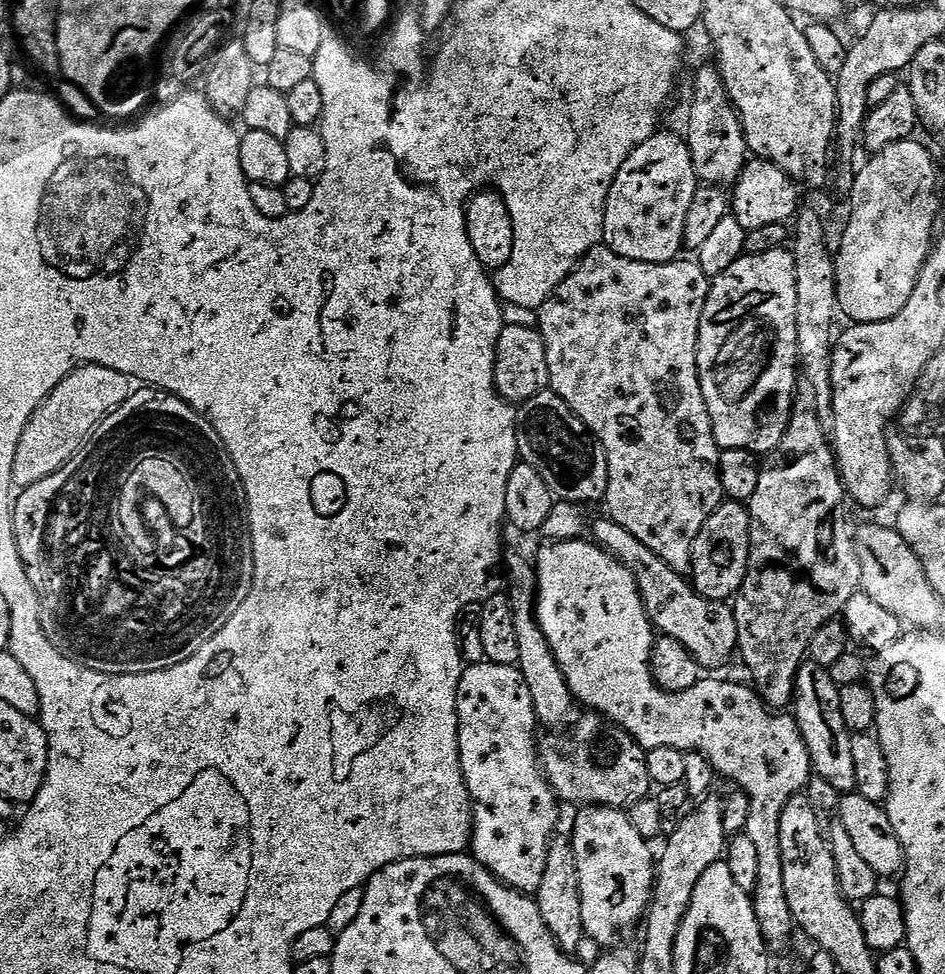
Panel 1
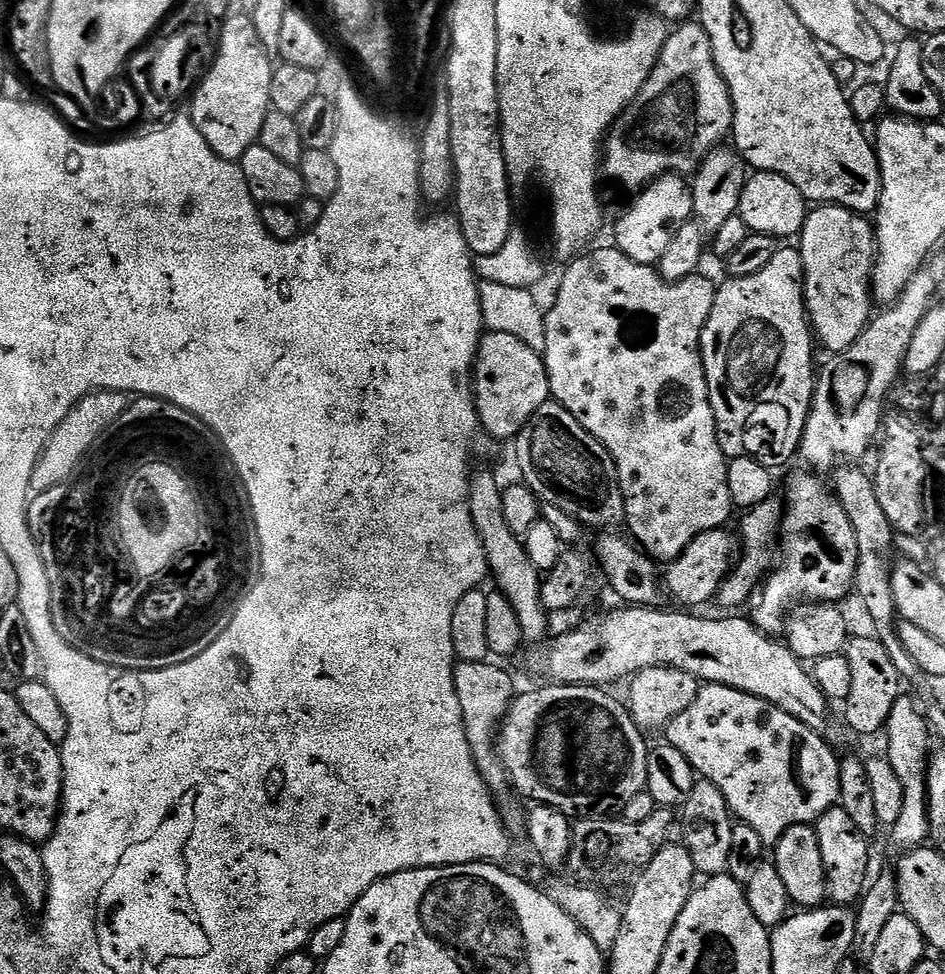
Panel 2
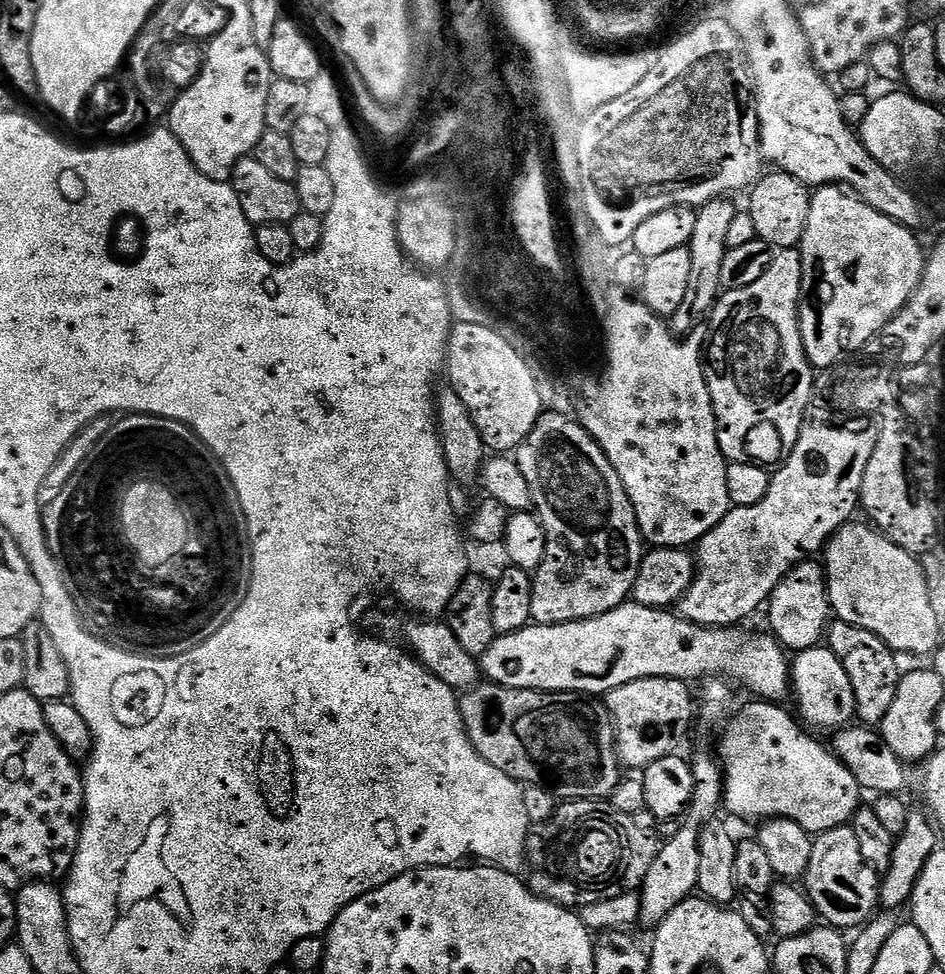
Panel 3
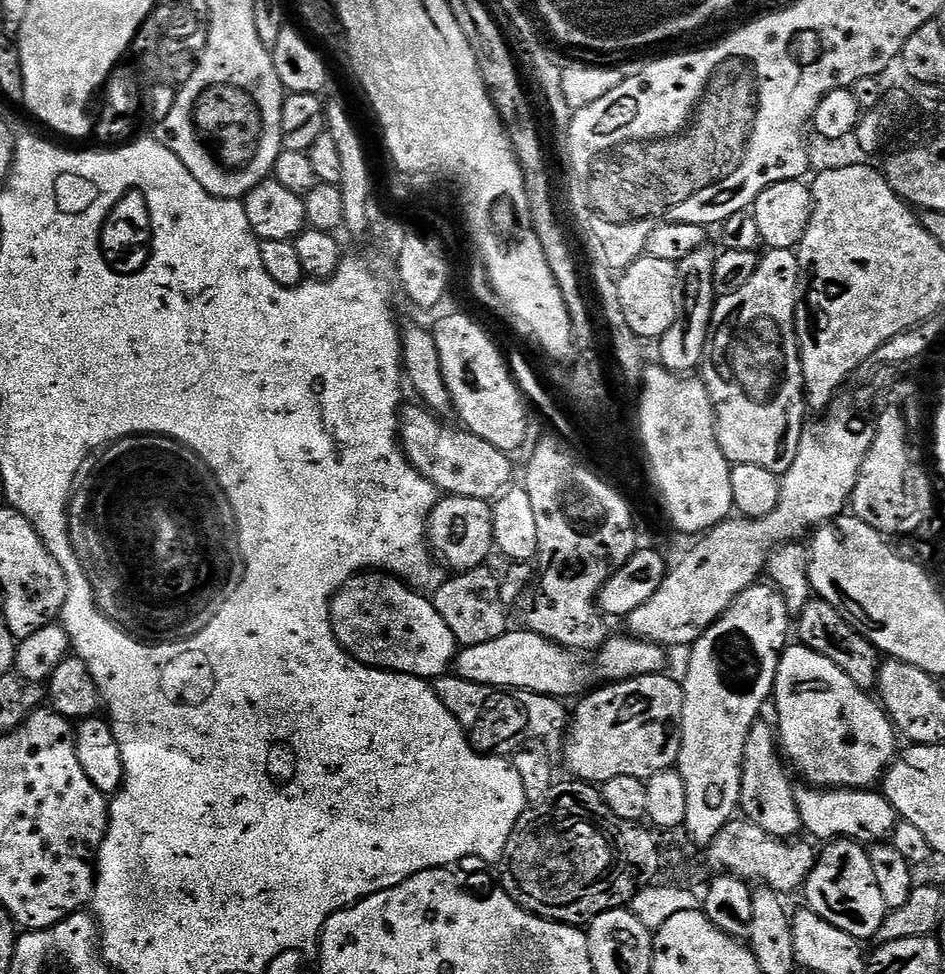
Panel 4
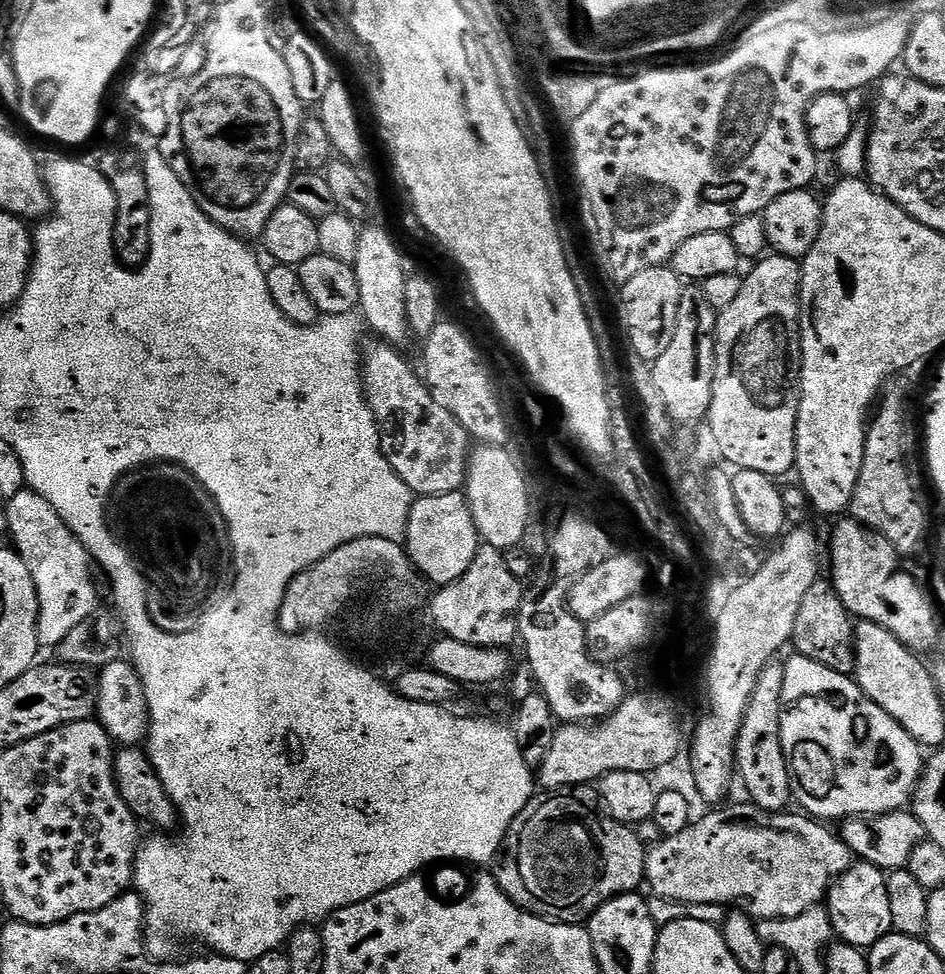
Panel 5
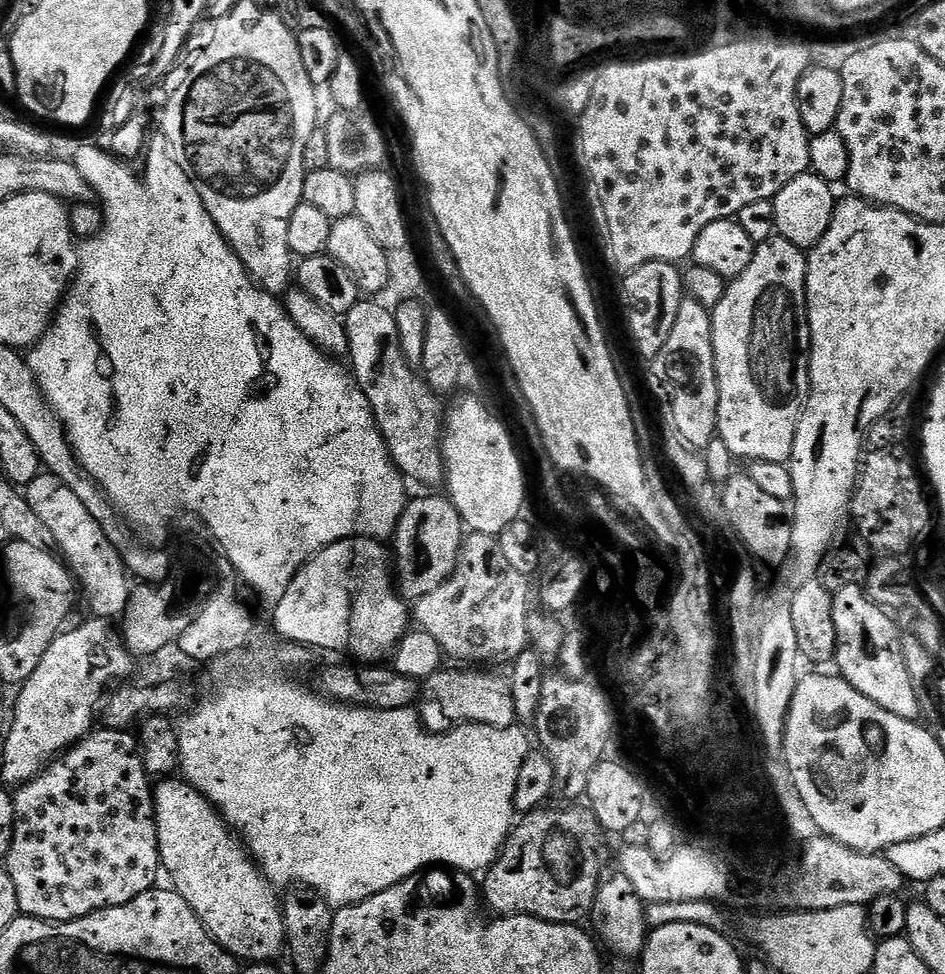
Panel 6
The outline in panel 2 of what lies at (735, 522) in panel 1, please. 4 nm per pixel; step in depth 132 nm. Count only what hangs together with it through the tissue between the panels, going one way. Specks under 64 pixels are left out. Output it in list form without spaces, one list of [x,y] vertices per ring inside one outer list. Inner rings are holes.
[[[722,527],[698,534],[698,538],[686,546],[684,553],[667,565],[668,592],[680,603],[677,605],[696,610],[699,604],[717,599],[717,592],[741,557],[741,539],[735,531],[728,531],[727,527]]]

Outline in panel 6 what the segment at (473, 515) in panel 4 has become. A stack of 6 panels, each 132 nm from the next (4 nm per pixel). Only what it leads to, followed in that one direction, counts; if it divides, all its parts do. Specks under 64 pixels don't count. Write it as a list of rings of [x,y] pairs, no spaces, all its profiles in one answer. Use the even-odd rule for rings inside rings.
[[[440,496],[409,499],[394,533],[394,576],[398,581],[399,595],[408,602],[422,599],[430,594],[430,590],[438,590],[442,582],[451,578],[464,544],[466,525],[451,500]]]

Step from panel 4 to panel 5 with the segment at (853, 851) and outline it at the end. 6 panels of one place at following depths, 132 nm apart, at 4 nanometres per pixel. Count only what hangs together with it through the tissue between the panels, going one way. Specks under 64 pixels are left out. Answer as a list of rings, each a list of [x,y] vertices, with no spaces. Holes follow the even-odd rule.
[[[855,863],[829,888],[826,907],[831,914],[833,933],[845,944],[867,950],[893,931],[887,875],[873,864]]]

